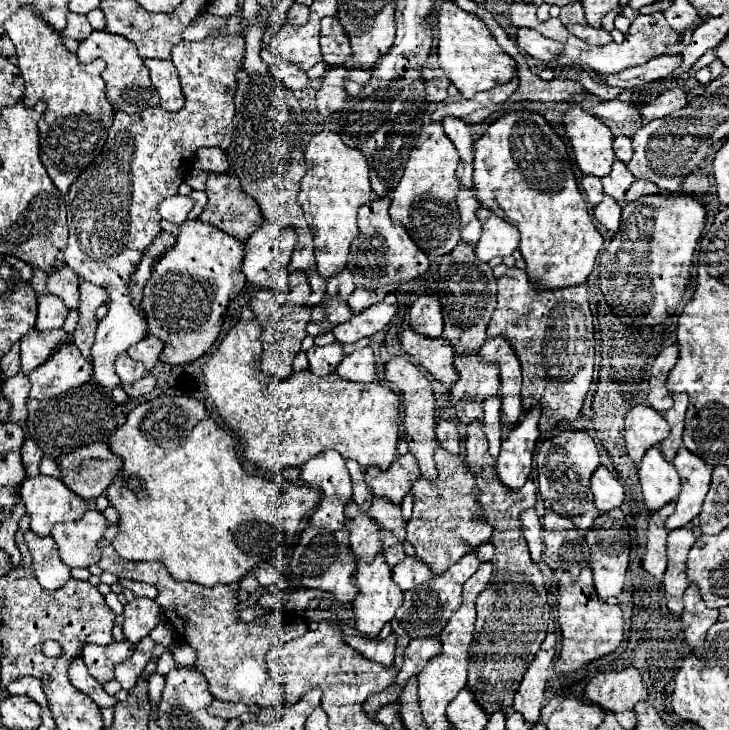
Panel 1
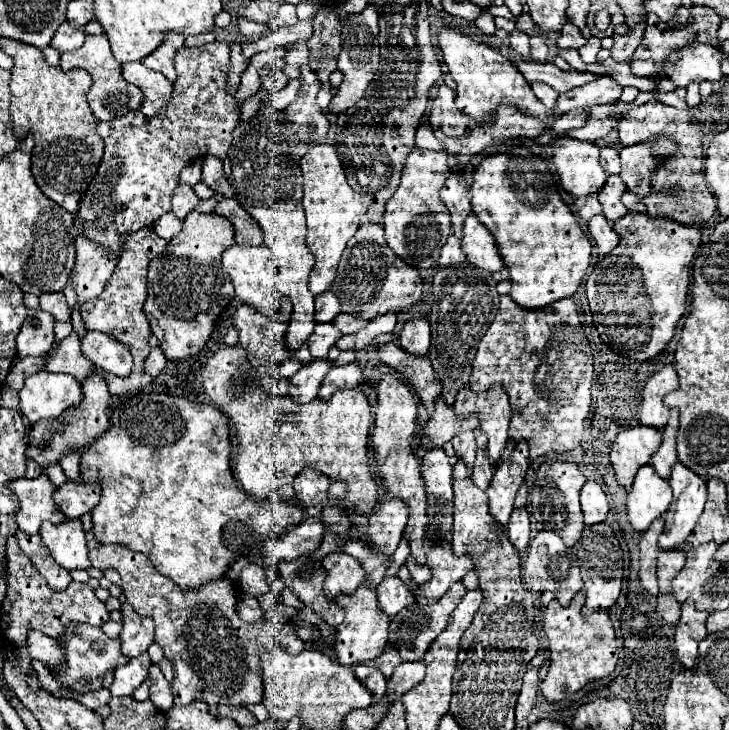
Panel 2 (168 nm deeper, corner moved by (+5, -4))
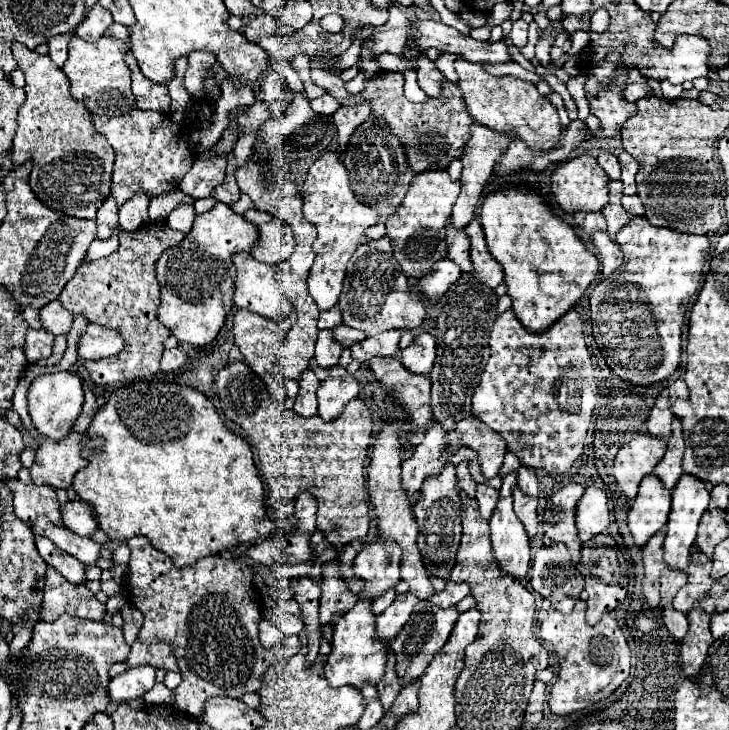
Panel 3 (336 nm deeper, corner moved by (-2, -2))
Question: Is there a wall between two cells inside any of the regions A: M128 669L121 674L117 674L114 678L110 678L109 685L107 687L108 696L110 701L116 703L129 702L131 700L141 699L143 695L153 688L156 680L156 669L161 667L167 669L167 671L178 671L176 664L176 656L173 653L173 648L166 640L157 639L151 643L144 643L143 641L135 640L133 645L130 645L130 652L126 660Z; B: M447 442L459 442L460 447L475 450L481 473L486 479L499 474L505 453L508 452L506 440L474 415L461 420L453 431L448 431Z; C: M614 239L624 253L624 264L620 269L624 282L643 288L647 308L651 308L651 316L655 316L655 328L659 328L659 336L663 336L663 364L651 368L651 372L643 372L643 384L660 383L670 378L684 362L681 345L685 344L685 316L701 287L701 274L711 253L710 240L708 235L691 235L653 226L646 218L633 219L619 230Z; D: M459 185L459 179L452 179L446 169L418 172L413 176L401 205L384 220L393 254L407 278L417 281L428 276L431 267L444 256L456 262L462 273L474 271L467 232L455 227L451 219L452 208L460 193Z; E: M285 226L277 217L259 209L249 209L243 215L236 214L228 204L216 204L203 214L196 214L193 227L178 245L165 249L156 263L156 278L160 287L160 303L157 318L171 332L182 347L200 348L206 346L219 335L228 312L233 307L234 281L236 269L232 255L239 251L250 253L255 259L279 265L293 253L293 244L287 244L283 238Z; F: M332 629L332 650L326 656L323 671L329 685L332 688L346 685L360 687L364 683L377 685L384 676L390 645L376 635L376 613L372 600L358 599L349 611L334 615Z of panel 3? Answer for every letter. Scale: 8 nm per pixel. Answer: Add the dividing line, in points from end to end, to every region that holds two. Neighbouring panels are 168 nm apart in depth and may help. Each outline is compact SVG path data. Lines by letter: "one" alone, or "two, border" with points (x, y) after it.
A: two, border (128, 667), (149, 664), (155, 669)
B: one
C: one
D: two, border (450, 217), (445, 222), (446, 255)
E: two, border (242, 216), (257, 230), (257, 236), (250, 252)
F: one

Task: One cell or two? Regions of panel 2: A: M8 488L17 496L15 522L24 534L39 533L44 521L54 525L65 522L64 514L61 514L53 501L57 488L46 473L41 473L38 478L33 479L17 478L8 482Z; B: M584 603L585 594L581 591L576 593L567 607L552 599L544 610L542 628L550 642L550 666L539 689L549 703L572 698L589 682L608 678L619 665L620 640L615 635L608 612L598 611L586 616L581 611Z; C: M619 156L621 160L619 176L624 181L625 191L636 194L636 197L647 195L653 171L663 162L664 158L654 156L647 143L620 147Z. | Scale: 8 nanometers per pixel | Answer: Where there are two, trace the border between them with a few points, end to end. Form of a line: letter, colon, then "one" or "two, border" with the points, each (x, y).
A: one
B: one
C: one

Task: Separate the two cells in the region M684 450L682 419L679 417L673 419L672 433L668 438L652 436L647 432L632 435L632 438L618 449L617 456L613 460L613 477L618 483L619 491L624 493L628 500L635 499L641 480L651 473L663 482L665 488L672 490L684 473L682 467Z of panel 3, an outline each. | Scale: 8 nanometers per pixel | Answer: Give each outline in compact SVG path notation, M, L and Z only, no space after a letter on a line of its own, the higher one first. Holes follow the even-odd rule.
M675 417L672 423L671 436L666 438L667 448L661 461L653 469L653 474L663 482L665 488L672 490L684 470L682 461L684 457L684 434L682 419Z
M645 432L632 435L618 449L613 460L613 477L618 483L619 491L628 500L635 499L641 480L653 472L665 455L667 446L666 438Z

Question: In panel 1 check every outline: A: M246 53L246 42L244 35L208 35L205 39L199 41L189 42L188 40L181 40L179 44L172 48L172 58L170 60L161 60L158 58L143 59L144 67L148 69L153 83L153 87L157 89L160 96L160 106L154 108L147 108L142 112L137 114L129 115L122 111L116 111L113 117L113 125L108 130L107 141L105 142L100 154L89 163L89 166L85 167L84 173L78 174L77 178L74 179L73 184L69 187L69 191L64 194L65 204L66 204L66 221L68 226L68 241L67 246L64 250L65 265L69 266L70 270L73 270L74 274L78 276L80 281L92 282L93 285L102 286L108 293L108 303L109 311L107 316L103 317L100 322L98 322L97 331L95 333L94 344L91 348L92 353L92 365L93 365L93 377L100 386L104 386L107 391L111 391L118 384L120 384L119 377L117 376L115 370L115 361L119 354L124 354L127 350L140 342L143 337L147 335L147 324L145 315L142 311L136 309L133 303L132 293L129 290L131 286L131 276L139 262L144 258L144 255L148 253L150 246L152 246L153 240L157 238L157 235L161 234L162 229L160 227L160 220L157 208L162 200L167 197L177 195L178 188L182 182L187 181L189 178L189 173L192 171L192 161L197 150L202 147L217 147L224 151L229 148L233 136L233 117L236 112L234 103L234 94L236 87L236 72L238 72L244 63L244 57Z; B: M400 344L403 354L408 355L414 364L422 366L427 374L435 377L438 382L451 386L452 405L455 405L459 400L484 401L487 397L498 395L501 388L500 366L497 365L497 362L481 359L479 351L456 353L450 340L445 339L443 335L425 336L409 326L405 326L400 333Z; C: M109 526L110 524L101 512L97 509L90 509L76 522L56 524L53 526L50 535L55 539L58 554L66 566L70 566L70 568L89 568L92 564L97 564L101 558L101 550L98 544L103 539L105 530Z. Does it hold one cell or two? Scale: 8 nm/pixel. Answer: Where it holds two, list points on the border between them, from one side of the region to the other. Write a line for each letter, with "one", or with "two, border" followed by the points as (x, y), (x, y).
A: two, border (170, 58), (177, 72), (184, 101), (183, 105), (176, 111), (168, 111), (160, 104)
B: two, border (455, 352), (453, 354), (453, 365), (457, 373), (457, 379), (450, 385)
C: one

